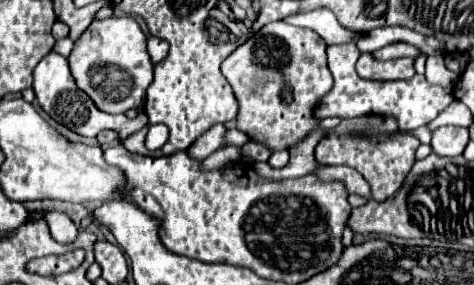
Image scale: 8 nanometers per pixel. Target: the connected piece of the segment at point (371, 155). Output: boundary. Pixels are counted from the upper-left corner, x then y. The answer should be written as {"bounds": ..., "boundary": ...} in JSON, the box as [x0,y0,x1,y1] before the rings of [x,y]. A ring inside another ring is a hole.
{"bounds":[314,135,420,201],"boundary":[[[384,135],[384,137],[326,137],[316,145],[314,157],[318,163],[328,165],[348,165],[362,173],[362,177],[370,183],[372,199],[384,201],[390,199],[402,185],[404,177],[414,165],[414,153],[420,141],[412,135]]]}

